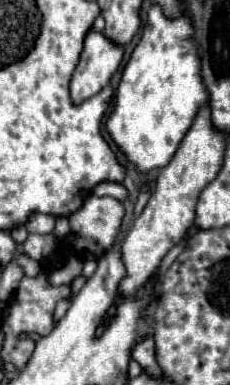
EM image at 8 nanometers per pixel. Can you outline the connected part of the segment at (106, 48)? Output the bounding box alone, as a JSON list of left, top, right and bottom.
[70,32,124,104]

